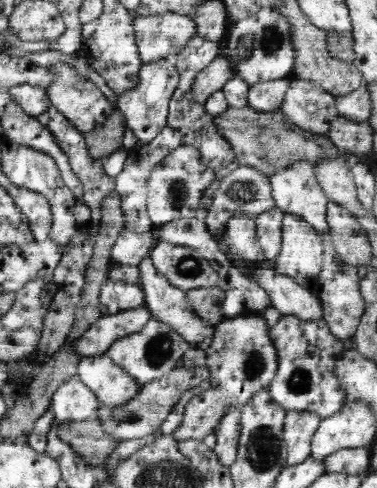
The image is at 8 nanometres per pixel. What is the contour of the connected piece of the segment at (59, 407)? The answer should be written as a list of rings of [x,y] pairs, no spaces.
[[[73,376],[54,391],[48,413],[52,413],[54,424],[60,425],[92,420],[96,407],[96,395],[86,388],[78,377]]]

